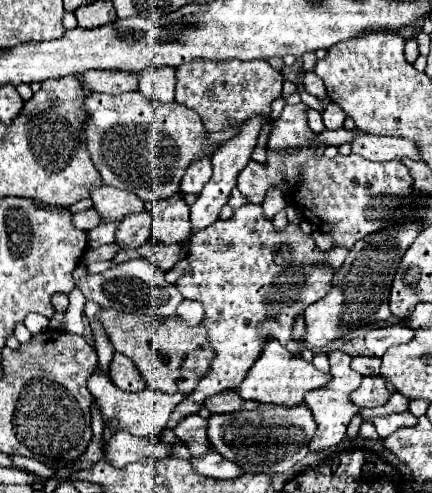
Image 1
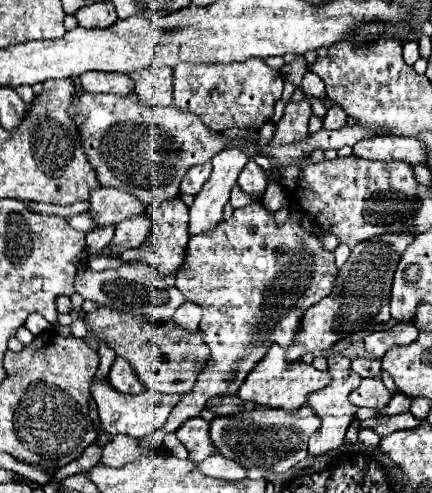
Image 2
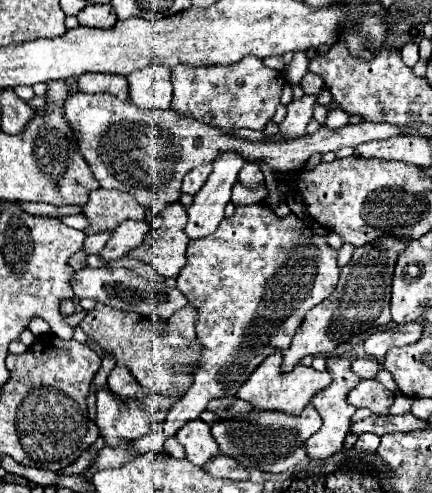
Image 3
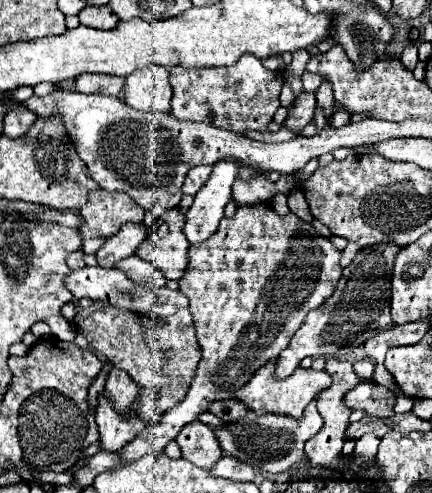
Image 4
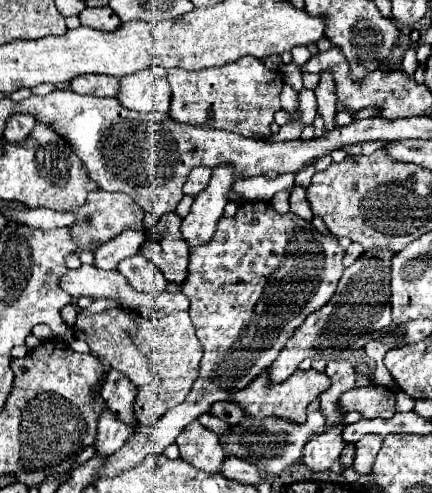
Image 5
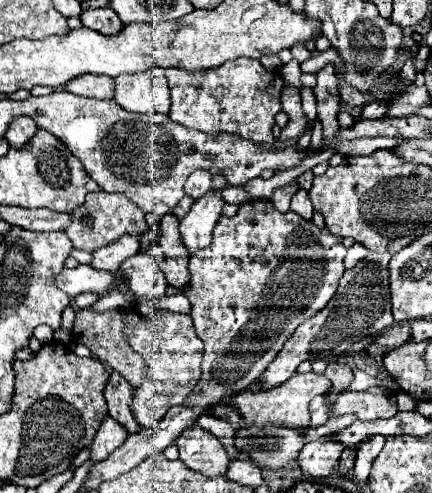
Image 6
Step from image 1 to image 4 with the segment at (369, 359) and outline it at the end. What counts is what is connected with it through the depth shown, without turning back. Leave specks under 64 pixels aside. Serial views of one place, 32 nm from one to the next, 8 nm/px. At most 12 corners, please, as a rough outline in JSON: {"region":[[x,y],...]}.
{"region":[[358,360],[354,364],[362,380],[370,380],[374,376],[376,364],[370,360]]}

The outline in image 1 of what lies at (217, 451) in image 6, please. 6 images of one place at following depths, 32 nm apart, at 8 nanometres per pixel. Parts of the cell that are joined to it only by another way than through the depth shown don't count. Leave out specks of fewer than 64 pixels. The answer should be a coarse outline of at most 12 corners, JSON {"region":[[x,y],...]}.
{"region":[[184,416],[174,434],[192,456],[210,450],[206,420]]}

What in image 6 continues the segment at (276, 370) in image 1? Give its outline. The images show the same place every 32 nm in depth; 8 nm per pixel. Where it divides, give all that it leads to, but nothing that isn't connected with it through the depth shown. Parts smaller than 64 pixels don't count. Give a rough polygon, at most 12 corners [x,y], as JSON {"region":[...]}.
{"region":[[296,372],[272,392],[236,394],[246,426],[306,428],[324,374]]}

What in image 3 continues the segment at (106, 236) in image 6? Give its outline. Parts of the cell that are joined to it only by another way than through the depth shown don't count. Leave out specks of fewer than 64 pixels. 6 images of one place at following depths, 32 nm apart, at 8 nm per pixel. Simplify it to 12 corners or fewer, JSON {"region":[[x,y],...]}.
{"region":[[120,190],[90,192],[86,234],[114,230],[146,210]]}

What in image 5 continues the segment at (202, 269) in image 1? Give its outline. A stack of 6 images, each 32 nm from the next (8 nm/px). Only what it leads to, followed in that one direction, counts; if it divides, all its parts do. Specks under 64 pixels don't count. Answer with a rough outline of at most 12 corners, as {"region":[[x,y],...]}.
{"region":[[240,206],[180,284],[204,348],[182,404],[98,474],[162,454],[332,298],[344,248]]}

